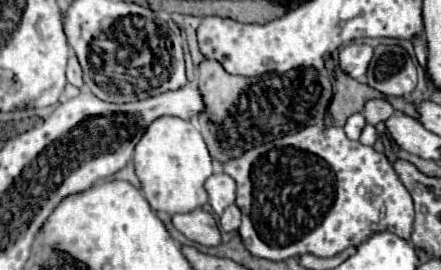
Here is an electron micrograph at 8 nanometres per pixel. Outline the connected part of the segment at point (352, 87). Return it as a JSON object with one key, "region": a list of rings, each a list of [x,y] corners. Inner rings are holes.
{"region":[[[335,68],[335,92],[329,104],[329,114],[335,126],[343,126],[351,114],[361,112],[365,102],[371,98],[385,98],[385,96],[367,84],[359,84],[357,80],[349,78],[345,72]]]}

